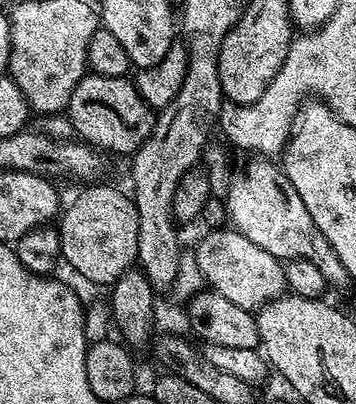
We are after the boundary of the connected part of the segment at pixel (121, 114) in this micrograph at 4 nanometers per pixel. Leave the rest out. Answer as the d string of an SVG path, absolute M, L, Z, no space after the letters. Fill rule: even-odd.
M96 73L83 76L65 110L71 128L86 144L96 150L133 155L145 143L155 125L156 114L127 77L102 77Z

